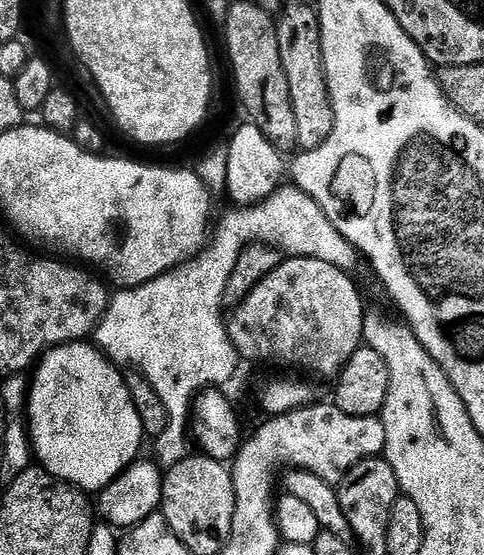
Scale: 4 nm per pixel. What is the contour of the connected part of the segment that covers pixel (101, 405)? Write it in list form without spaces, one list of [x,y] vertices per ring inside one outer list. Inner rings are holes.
[[[76,342],[74,344],[56,344],[53,348],[48,348],[43,352],[37,367],[34,369],[35,381],[30,381],[29,395],[25,400],[25,416],[29,421],[29,441],[34,459],[38,461],[42,468],[49,474],[53,474],[59,480],[66,484],[71,484],[88,494],[98,494],[104,488],[109,487],[113,481],[118,478],[131,464],[134,464],[140,455],[139,447],[145,443],[141,418],[137,418],[137,409],[133,407],[133,398],[129,398],[129,390],[124,373],[119,373],[120,369],[112,361],[108,360],[98,347],[91,342]]]

